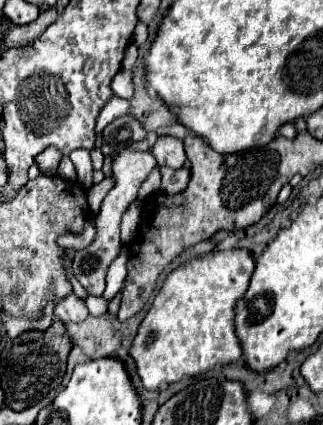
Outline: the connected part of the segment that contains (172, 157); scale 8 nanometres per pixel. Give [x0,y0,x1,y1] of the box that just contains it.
[154,136,186,168]

